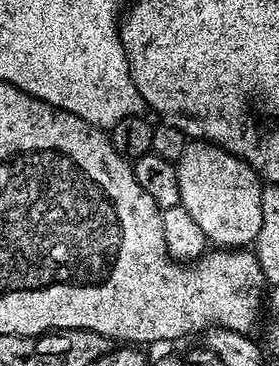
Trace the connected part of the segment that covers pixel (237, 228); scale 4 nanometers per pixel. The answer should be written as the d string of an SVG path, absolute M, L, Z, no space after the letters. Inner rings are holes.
M190 140L185 143L182 155L176 159L176 167L179 180L179 200L181 206L196 220L200 232L204 232L207 243L211 247L232 250L246 248L257 243L260 224L262 223L262 191L263 179L242 158L238 158L232 152L228 152L219 146L213 146L210 142Z

